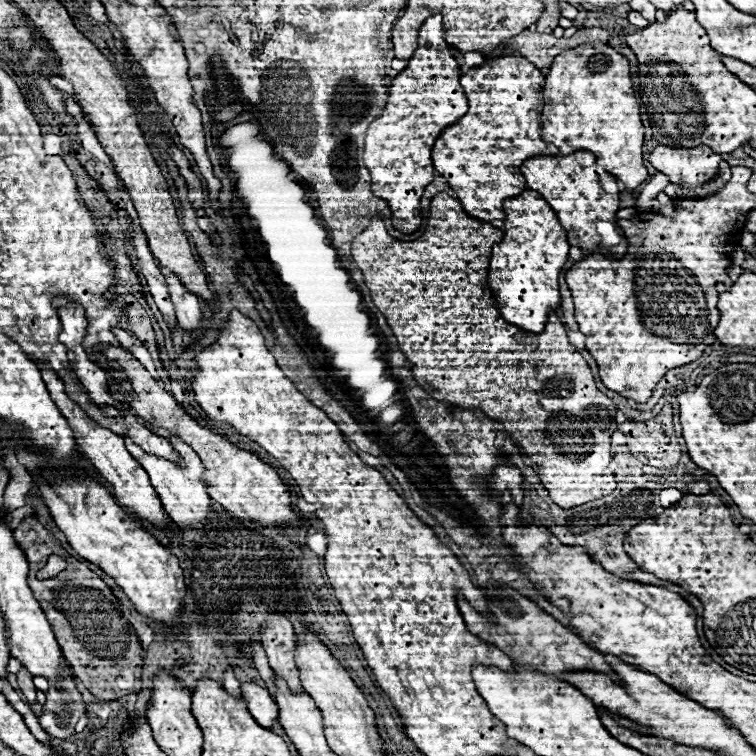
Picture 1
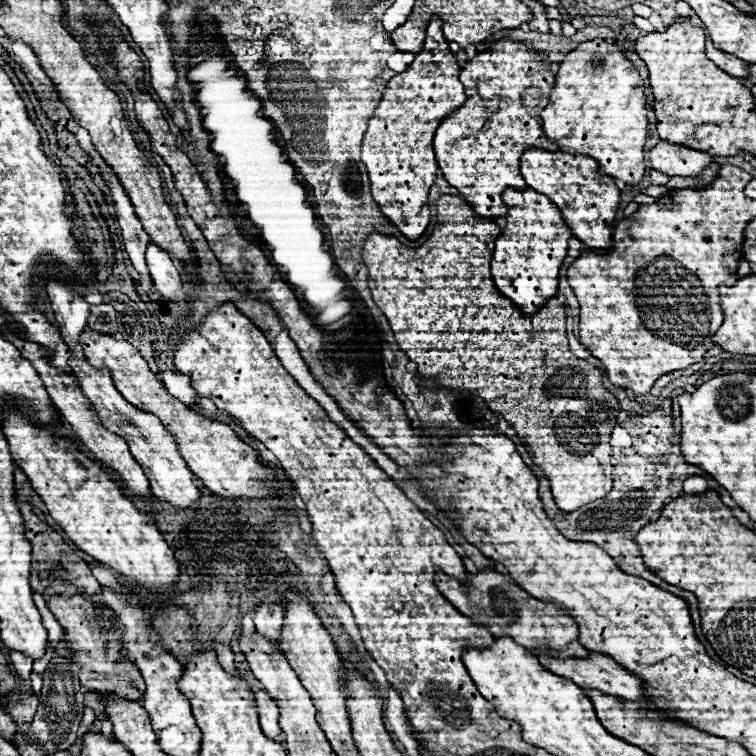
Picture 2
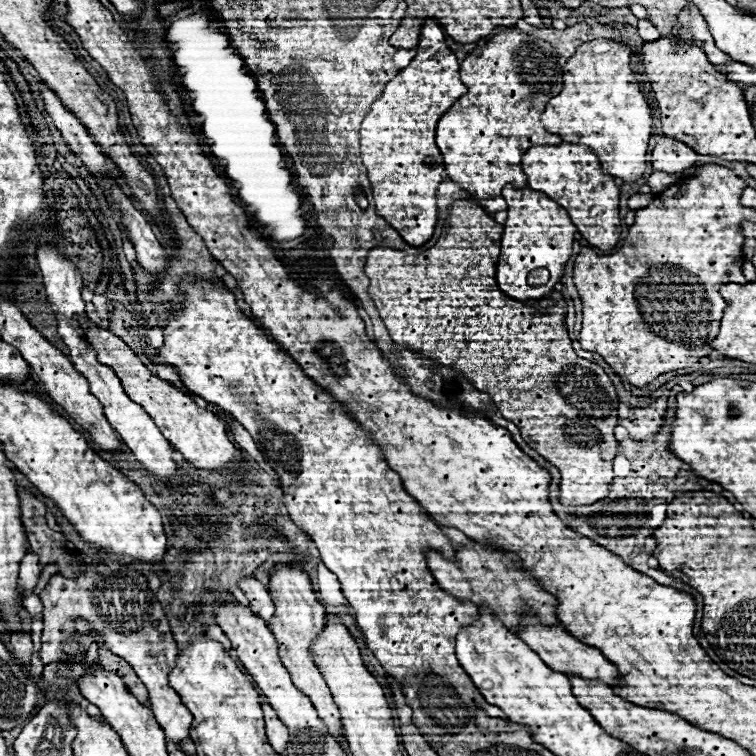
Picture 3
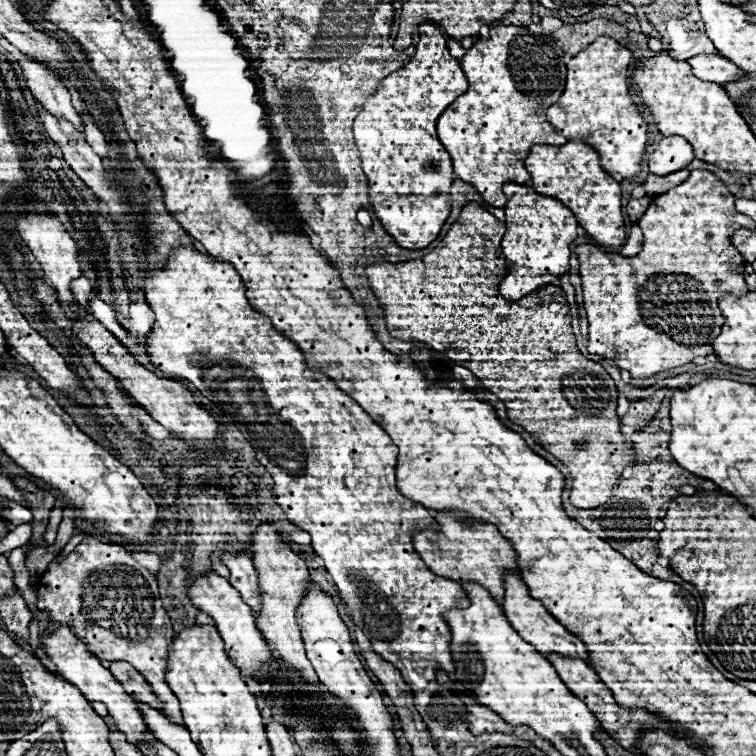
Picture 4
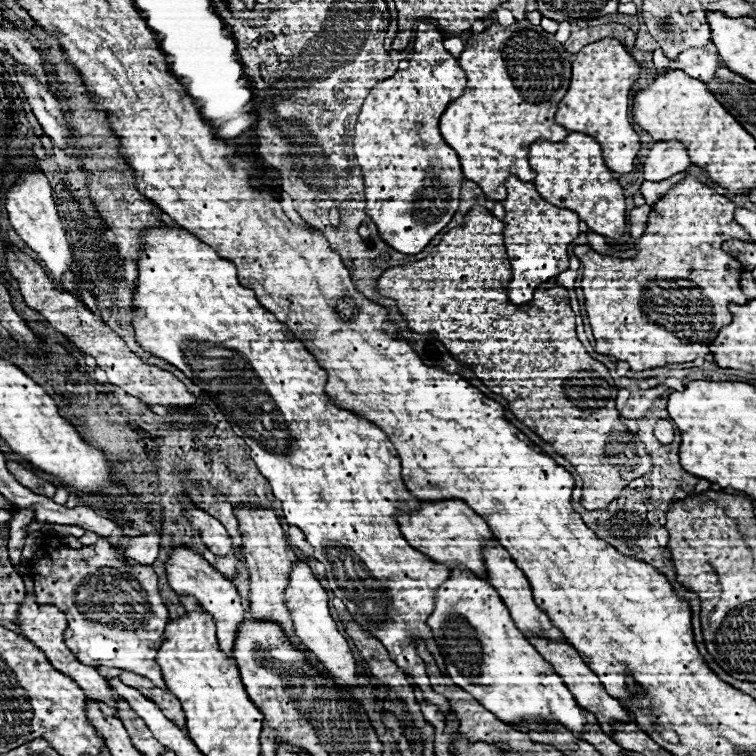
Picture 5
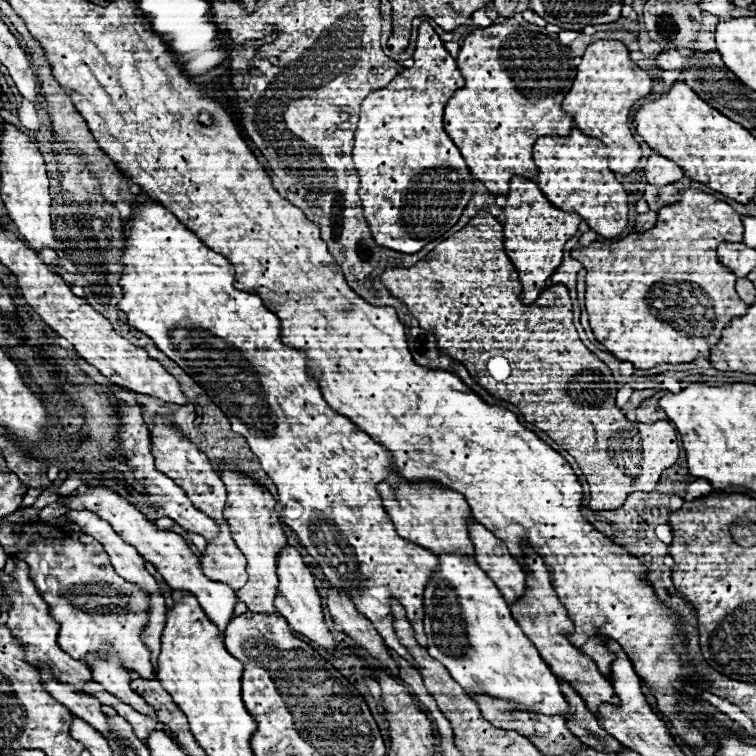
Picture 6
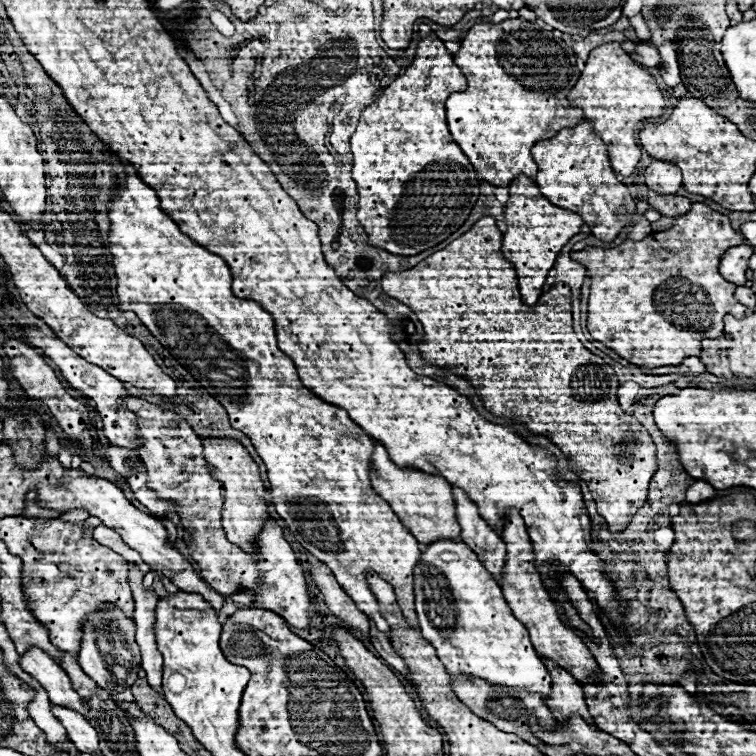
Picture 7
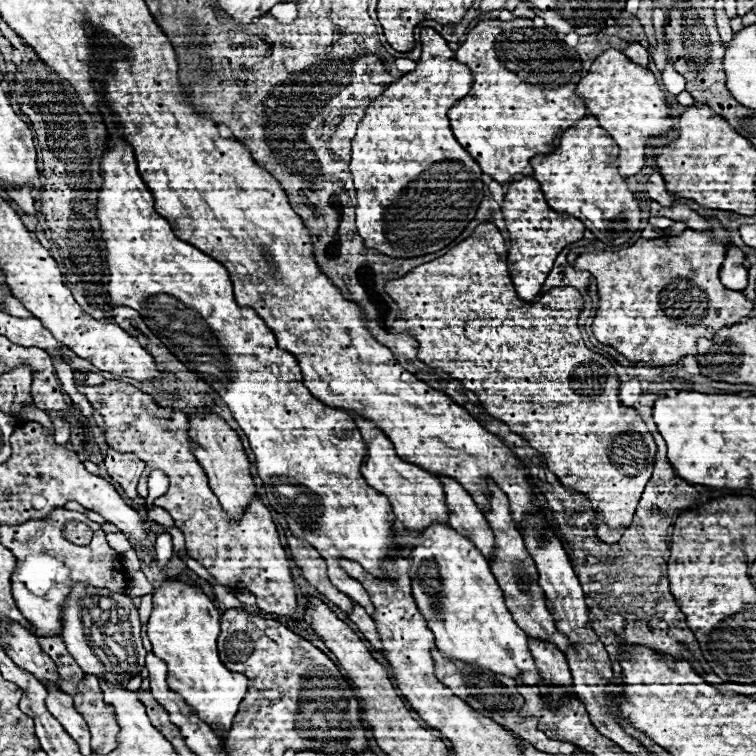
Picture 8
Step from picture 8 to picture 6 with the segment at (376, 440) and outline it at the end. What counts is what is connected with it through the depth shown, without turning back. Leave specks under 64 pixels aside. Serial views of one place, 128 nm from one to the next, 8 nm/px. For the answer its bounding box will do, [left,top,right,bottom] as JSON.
[378,476,474,558]

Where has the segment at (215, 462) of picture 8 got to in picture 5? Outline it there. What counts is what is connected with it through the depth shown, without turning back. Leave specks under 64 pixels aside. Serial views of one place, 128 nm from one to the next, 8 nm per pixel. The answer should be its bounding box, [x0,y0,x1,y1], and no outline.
[234,508,298,638]

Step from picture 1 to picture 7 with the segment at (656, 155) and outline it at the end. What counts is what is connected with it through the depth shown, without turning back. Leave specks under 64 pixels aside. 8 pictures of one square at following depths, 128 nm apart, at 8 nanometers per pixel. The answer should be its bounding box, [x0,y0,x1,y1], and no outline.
[644,160,682,194]

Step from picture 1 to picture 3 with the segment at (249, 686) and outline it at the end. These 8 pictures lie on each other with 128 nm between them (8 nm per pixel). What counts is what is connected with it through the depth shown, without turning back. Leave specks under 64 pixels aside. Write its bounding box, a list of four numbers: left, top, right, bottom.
[262,704,288,752]

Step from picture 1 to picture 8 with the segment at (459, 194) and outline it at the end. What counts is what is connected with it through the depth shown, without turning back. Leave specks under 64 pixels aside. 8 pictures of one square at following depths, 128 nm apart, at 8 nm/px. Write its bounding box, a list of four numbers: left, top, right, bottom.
[448,18,586,184]

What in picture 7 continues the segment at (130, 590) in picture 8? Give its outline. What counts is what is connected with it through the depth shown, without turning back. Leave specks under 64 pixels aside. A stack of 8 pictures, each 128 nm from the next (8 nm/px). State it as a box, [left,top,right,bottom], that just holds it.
[92,526,150,575]

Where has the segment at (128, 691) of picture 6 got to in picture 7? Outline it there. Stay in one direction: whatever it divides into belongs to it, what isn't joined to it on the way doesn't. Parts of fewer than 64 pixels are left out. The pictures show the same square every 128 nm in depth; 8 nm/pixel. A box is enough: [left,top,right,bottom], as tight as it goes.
[78,604,140,696]

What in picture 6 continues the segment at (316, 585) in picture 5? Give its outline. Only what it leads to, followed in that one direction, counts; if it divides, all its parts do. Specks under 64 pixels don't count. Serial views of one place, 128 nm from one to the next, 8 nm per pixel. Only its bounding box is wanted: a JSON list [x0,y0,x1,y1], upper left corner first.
[276,546,336,652]

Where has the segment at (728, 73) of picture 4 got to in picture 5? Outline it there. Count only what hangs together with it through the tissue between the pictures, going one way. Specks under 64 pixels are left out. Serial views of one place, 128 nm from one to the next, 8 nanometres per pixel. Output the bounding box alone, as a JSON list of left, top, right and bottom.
[670,48,720,82]

